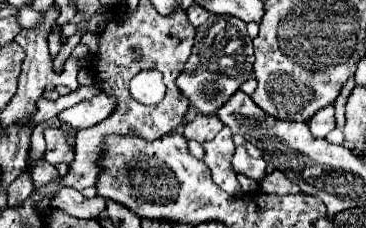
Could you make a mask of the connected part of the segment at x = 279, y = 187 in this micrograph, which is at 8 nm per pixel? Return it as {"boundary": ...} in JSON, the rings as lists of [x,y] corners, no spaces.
{"boundary":[[[273,171],[269,175],[265,175],[265,179],[261,181],[261,189],[265,193],[277,193],[277,195],[287,195],[287,193],[299,193],[301,189],[297,189],[297,185],[293,185],[281,171]]]}

